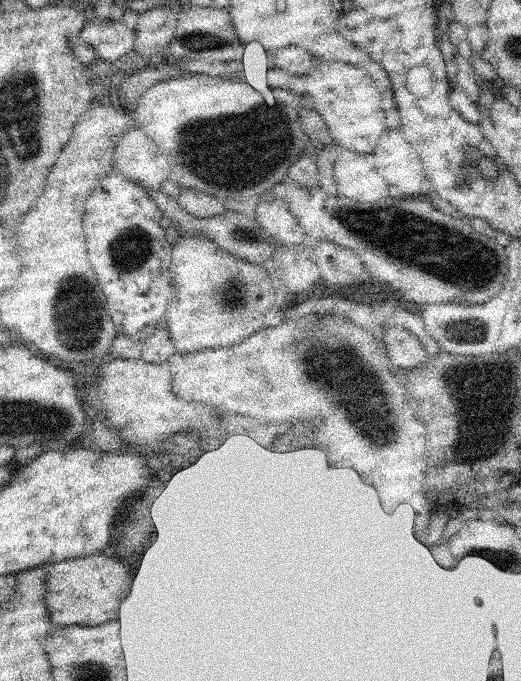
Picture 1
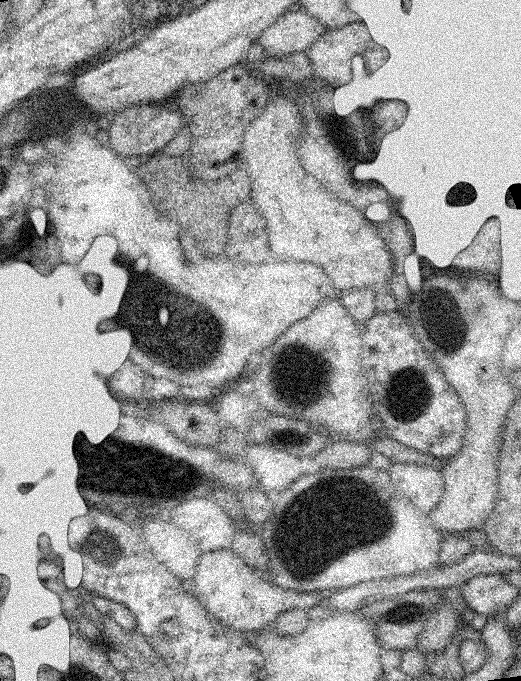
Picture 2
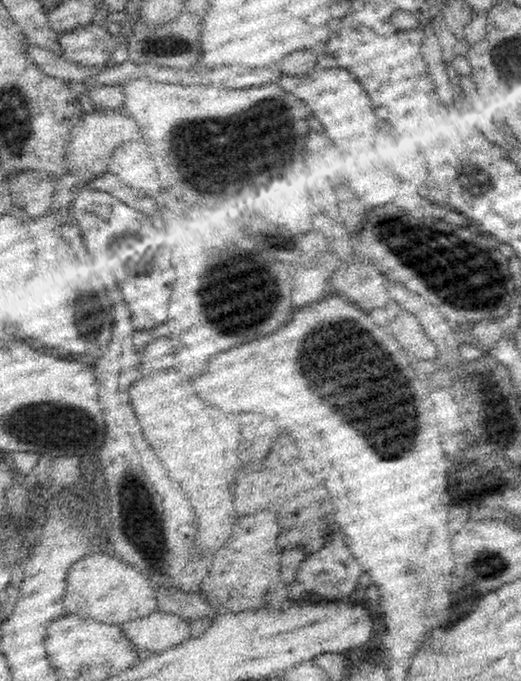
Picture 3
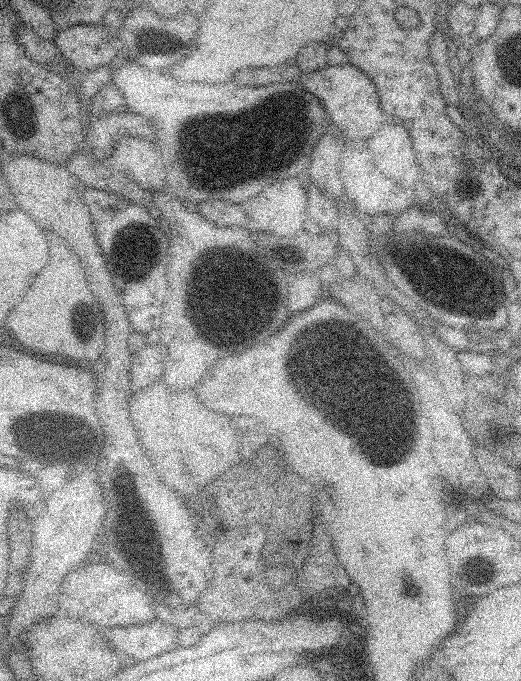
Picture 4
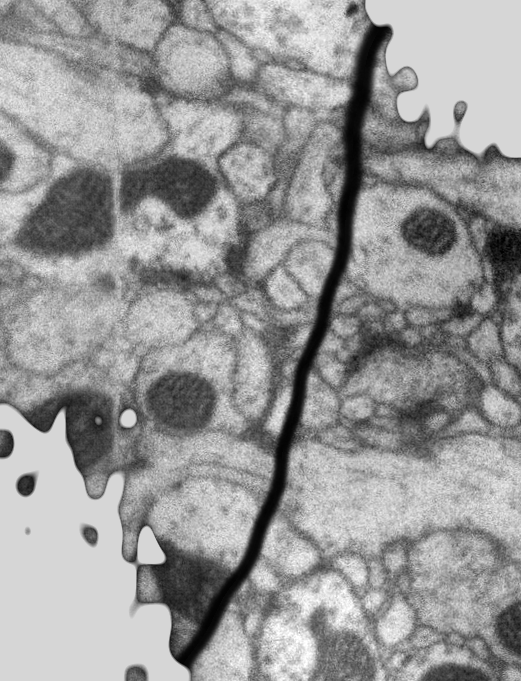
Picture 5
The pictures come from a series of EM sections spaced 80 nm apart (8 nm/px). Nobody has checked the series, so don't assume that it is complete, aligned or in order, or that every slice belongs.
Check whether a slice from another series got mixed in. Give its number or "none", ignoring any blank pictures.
5

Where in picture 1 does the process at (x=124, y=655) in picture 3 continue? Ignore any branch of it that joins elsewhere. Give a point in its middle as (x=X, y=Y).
(x=99, y=669)

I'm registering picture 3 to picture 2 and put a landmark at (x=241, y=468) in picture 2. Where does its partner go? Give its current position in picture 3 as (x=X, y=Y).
(x=318, y=218)

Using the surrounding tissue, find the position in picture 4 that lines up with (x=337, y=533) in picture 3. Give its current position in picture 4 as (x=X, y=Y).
(x=330, y=537)

